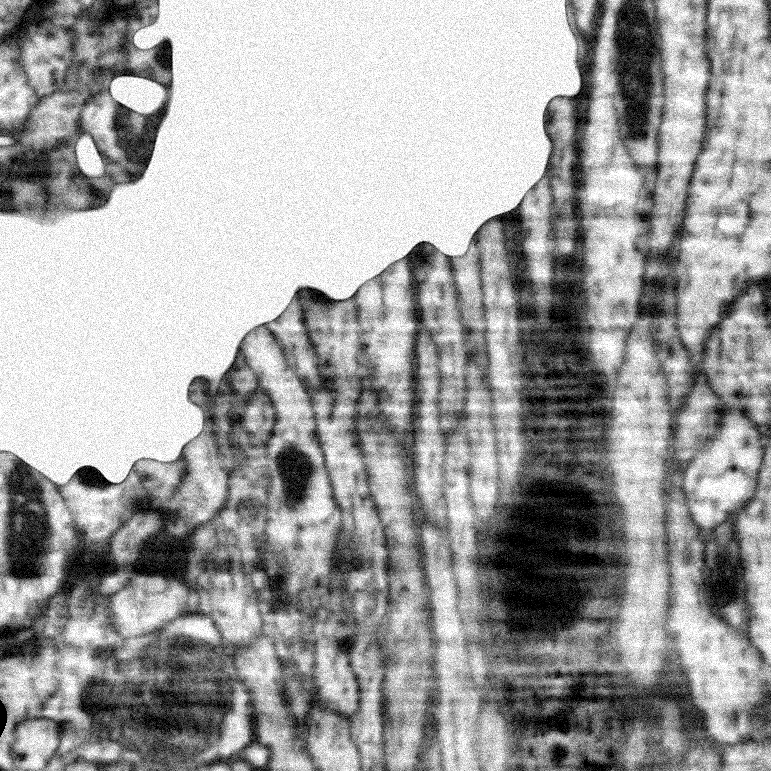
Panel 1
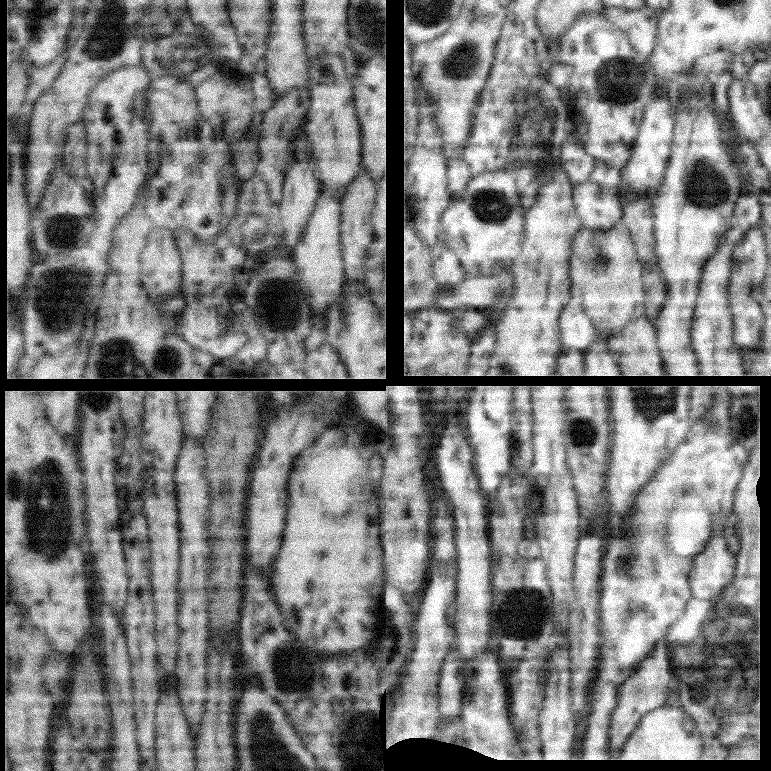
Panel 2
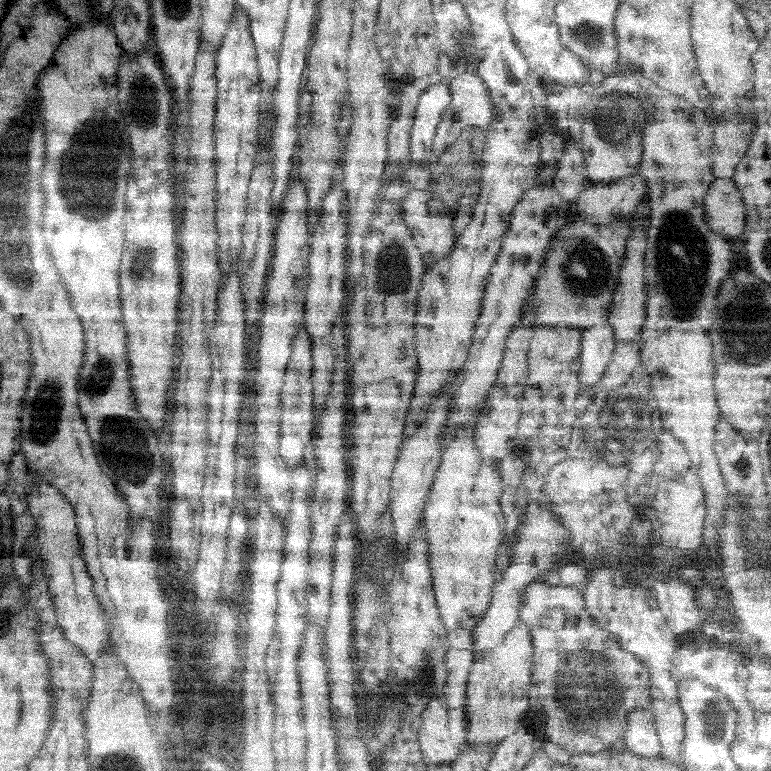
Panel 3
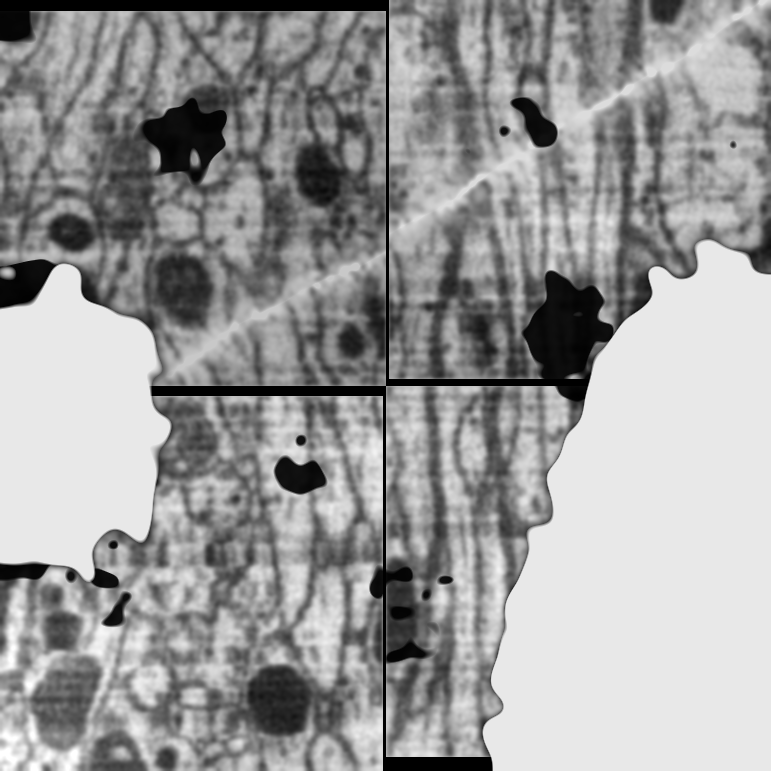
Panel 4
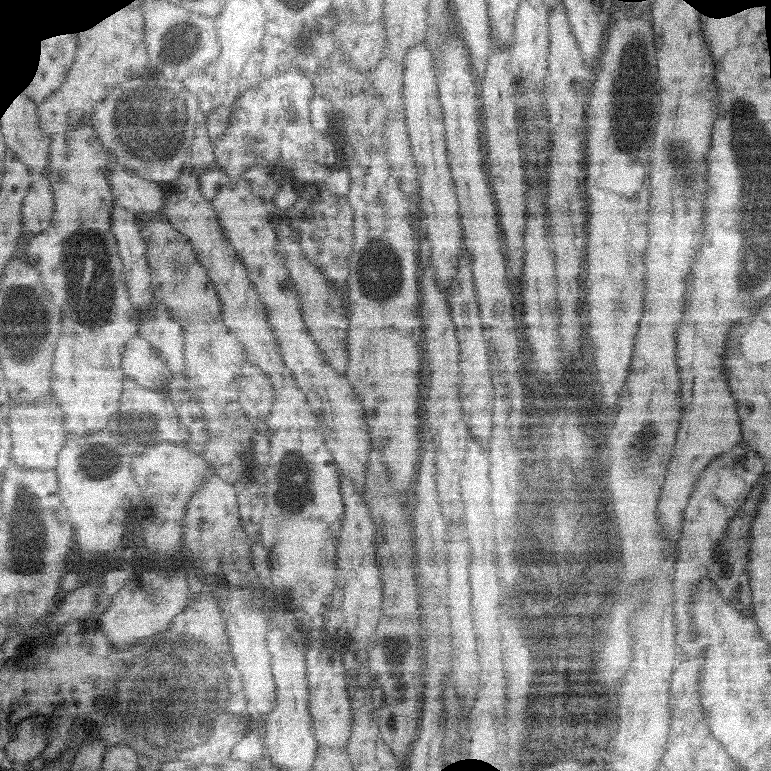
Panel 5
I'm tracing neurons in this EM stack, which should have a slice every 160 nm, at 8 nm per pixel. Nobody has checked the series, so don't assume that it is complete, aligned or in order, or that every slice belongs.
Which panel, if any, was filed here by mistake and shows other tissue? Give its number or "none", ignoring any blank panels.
none

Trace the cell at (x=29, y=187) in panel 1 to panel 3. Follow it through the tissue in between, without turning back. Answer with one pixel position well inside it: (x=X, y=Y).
(x=723, y=212)

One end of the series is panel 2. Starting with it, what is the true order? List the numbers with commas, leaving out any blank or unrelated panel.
2, 4, 3, 5, 1

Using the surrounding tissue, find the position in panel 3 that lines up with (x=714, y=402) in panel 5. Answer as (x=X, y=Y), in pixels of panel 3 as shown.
(x=56, y=402)

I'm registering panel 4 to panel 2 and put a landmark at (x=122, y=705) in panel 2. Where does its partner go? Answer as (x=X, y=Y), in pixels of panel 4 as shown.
(x=514, y=302)

